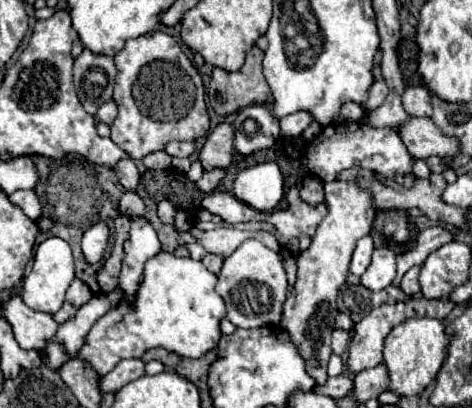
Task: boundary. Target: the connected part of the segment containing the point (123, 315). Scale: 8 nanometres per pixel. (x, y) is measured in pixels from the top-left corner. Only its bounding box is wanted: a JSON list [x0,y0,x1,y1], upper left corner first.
[79,252,225,376]

